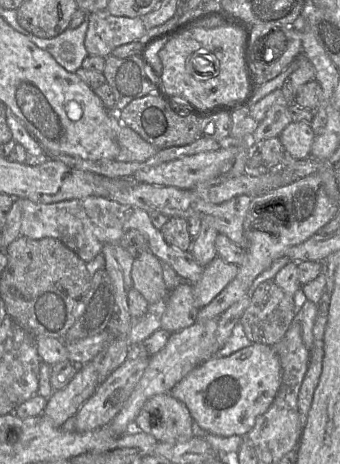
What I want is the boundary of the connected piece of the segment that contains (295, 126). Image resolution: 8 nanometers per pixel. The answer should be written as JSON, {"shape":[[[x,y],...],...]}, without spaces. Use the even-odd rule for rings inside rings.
{"shape":[[[291,122],[278,136],[287,155],[292,161],[310,157],[314,132],[311,123]]]}

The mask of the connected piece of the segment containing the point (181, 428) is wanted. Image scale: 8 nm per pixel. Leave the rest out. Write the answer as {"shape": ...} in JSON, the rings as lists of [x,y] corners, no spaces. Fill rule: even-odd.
{"shape":[[[170,393],[149,398],[142,406],[134,429],[151,434],[158,442],[181,443],[191,439],[193,419],[184,403]]]}

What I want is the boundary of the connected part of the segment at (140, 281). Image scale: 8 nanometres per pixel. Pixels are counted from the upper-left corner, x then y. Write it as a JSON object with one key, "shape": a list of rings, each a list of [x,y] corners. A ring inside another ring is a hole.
{"shape":[[[150,250],[134,258],[131,278],[132,287],[142,294],[148,304],[167,299],[167,296],[170,293],[164,283],[161,261]]]}

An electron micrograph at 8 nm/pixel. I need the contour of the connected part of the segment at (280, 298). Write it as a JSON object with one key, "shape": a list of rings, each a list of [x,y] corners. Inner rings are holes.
{"shape":[[[273,280],[262,282],[251,293],[249,306],[244,311],[240,322],[246,336],[253,343],[272,346],[279,342],[288,330],[294,318],[294,300],[286,294]]]}

